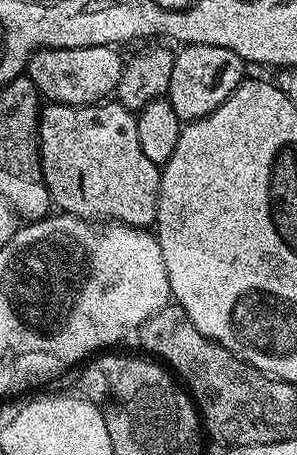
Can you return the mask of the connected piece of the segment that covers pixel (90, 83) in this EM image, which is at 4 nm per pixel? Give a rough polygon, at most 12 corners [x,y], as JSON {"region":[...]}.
{"region":[[112,46],[41,48],[26,75],[45,101],[95,104],[120,81]]}

